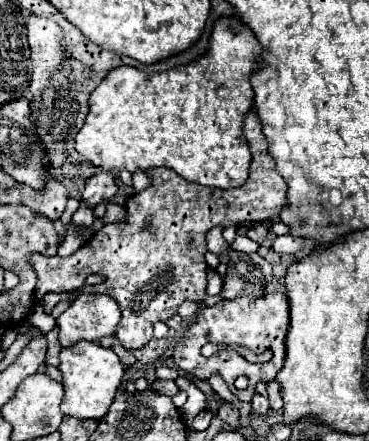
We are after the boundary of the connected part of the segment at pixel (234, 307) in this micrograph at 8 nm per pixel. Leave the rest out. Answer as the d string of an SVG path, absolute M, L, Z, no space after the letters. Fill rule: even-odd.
M272 293L272 295L262 295L262 297L238 297L232 301L220 301L212 307L202 307L198 311L196 321L190 325L190 329L178 339L172 359L178 365L180 371L192 373L198 379L208 379L214 371L218 371L228 389L240 397L240 401L250 401L254 395L254 385L264 381L274 381L276 373L282 369L284 361L284 337L286 337L286 325L288 325L288 305L286 305L286 295L284 293ZM206 341L218 343L218 345L240 345L246 347L254 353L262 353L264 349L272 349L274 357L268 363L250 363L244 359L238 351L234 349L220 349L212 357L202 357L200 349L206 345ZM238 375L246 375L250 379L248 389L238 391L234 387L234 379Z

